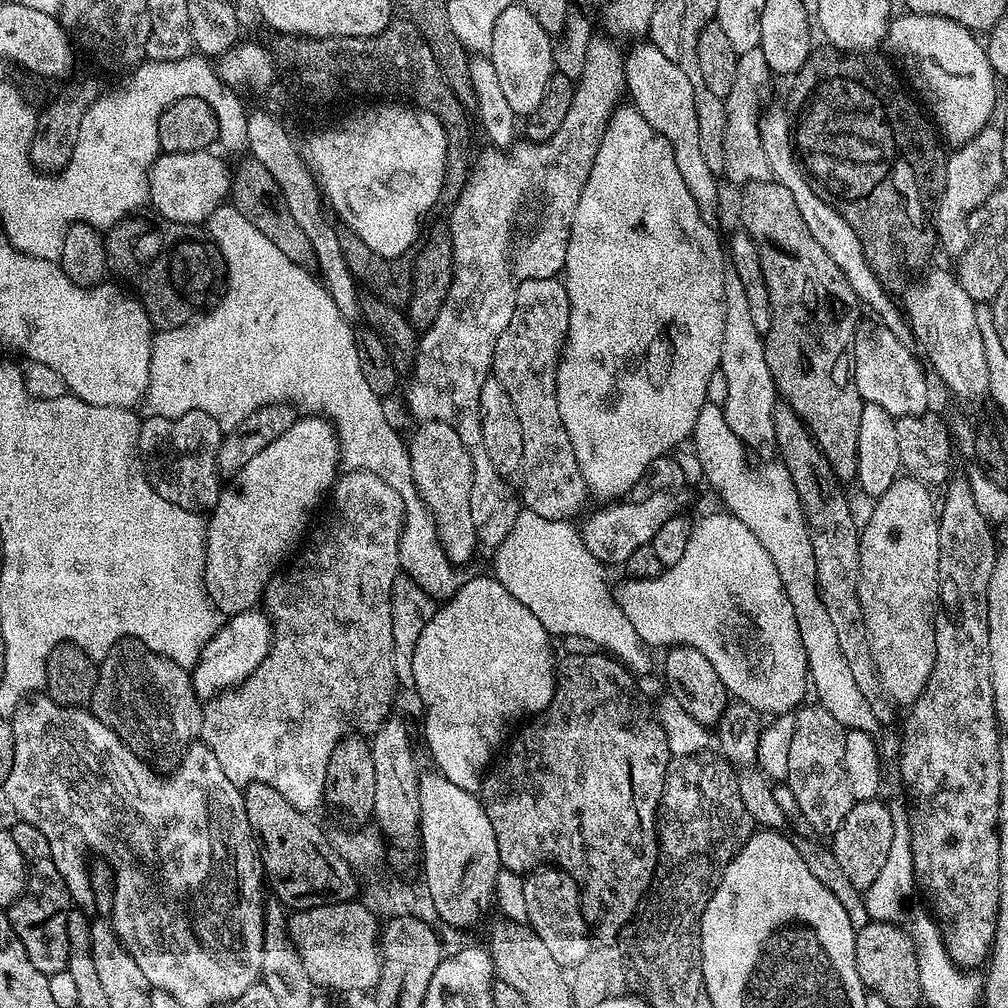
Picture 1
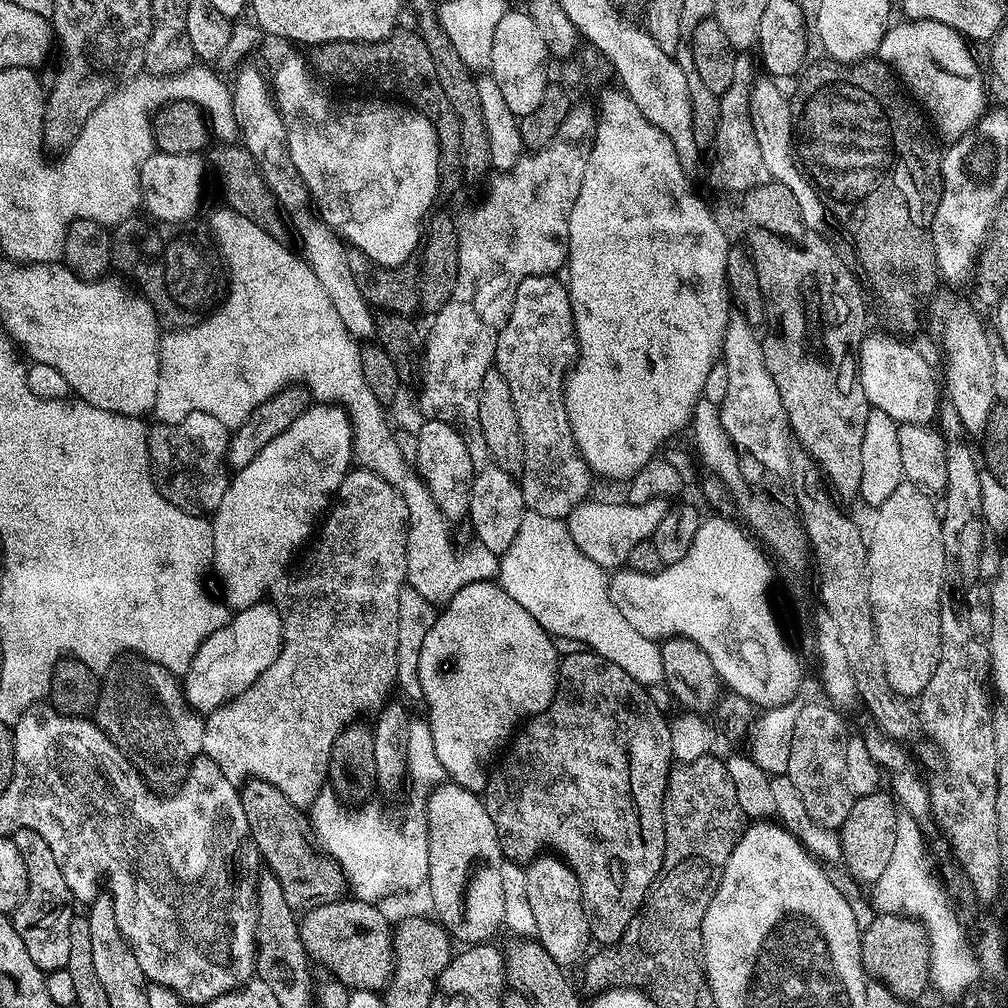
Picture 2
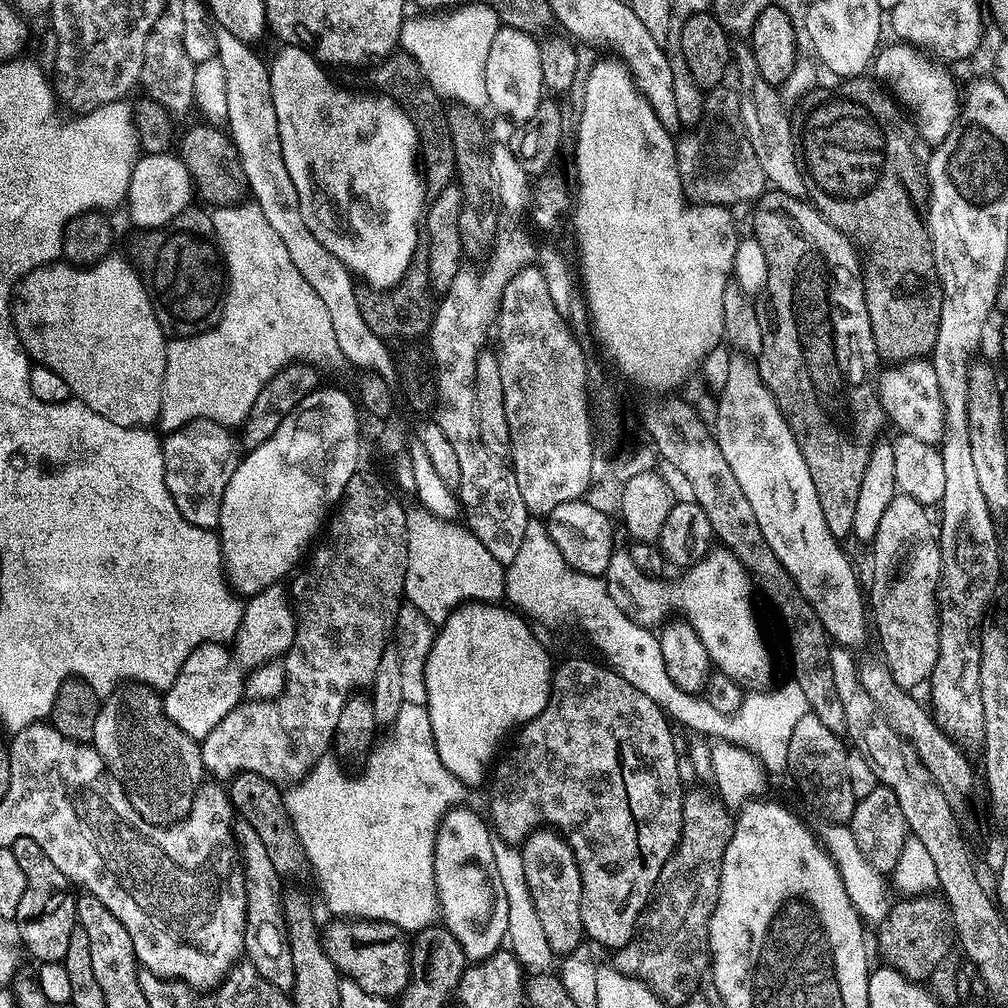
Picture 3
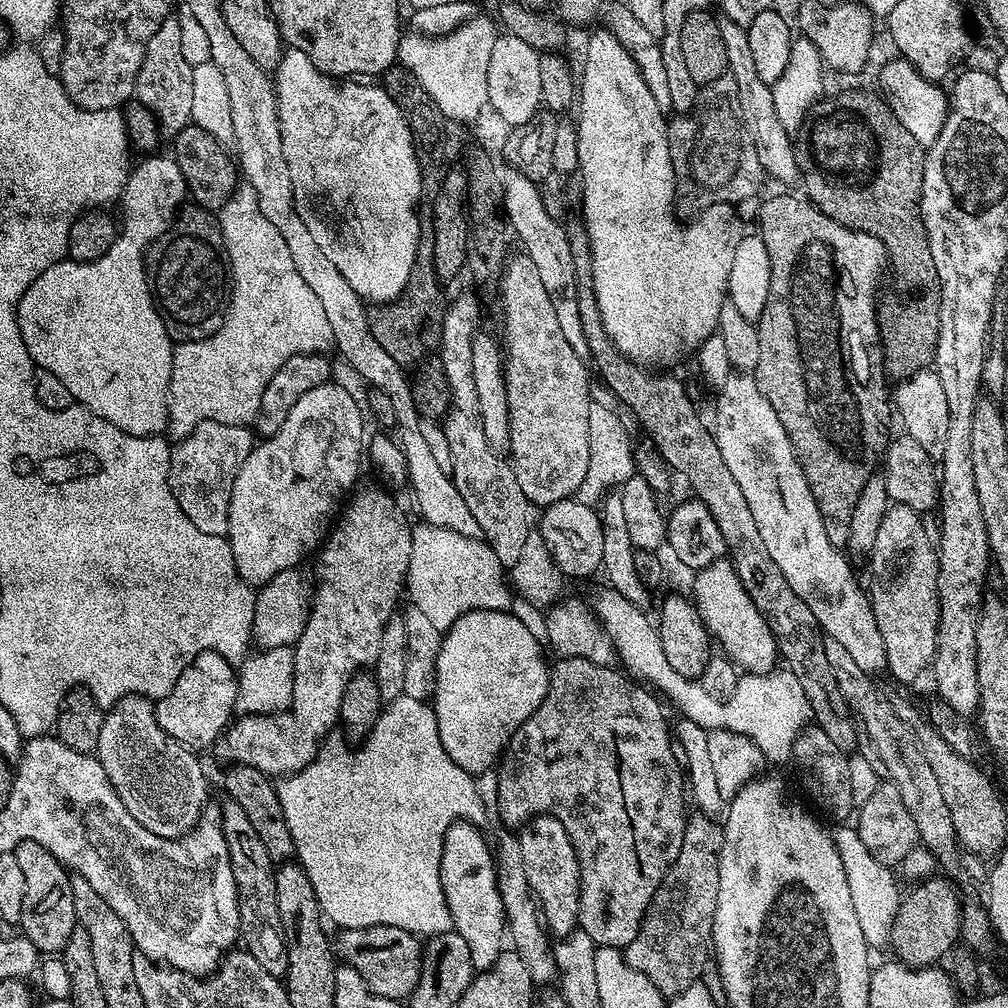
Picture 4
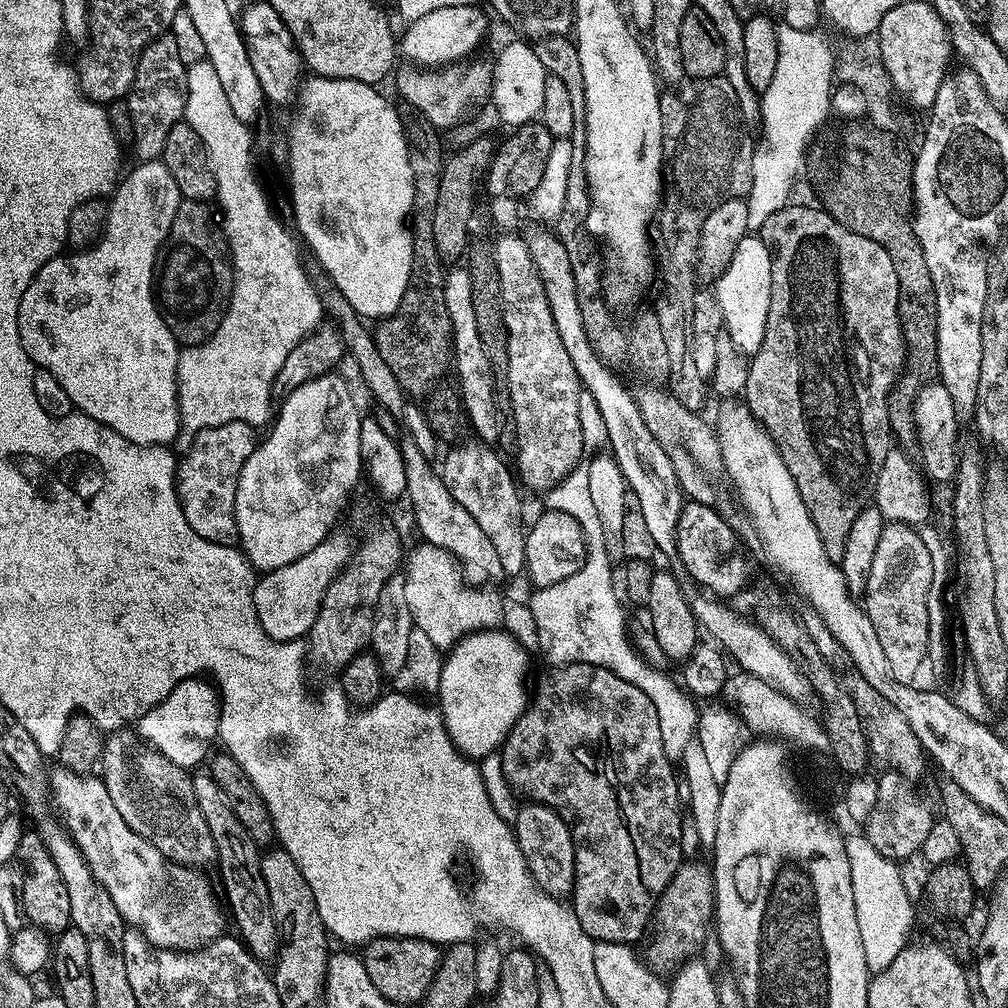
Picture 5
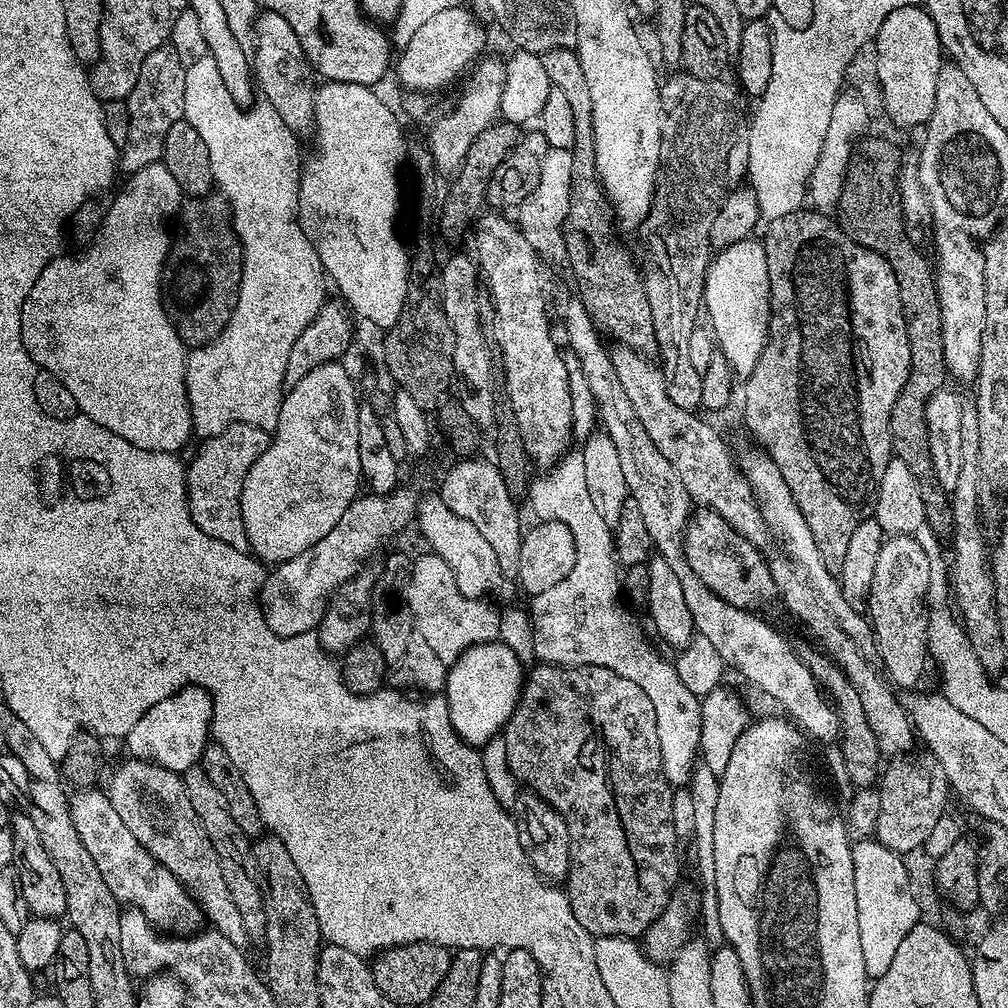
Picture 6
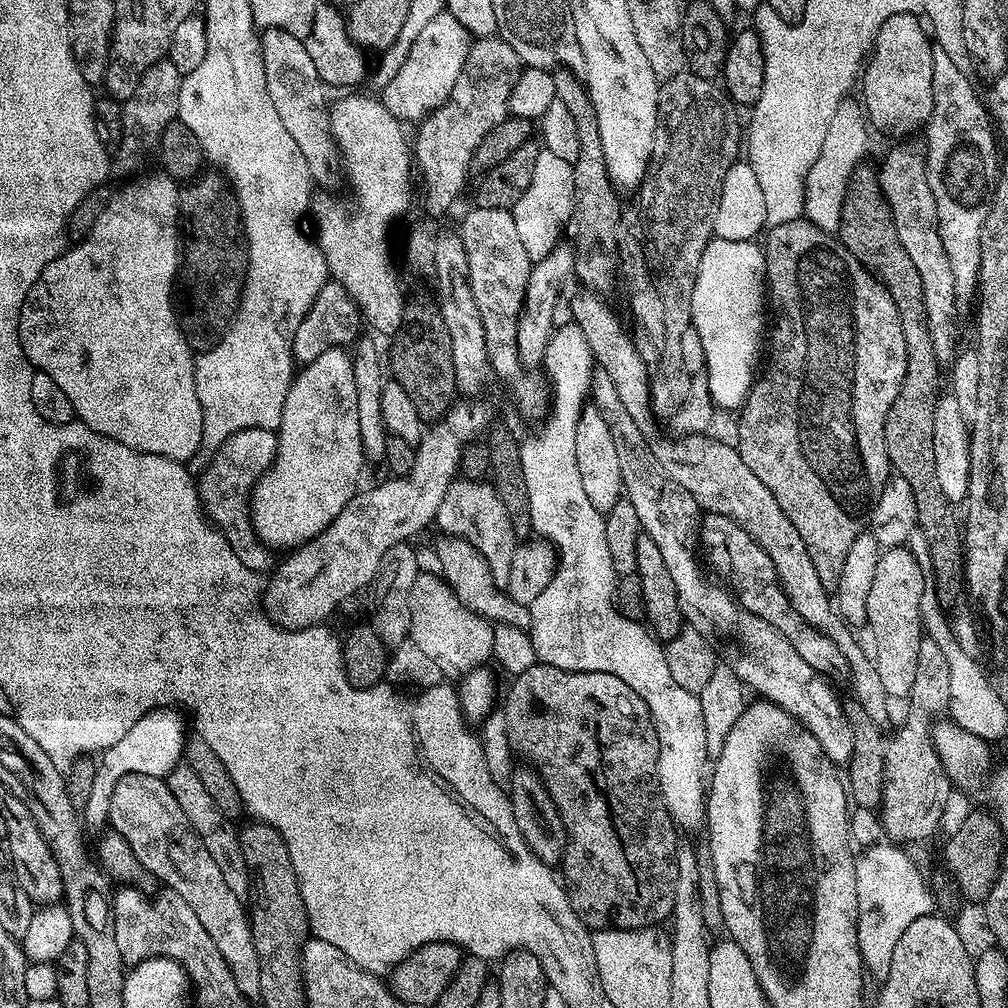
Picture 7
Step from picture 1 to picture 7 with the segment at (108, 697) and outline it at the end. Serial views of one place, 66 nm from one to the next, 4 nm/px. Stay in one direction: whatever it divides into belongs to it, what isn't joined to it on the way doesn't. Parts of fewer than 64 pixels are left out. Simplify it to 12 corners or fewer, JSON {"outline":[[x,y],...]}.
{"outline":[[167,779],[114,789],[108,819],[141,869],[182,894],[259,997],[245,901],[188,824]]}

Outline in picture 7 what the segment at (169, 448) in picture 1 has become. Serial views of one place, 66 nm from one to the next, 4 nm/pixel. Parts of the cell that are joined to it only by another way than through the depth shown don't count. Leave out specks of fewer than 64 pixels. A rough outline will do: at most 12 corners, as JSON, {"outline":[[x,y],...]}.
{"outline":[[271,428],[222,442],[198,476],[204,515],[242,566],[268,574],[252,488],[274,462]]}

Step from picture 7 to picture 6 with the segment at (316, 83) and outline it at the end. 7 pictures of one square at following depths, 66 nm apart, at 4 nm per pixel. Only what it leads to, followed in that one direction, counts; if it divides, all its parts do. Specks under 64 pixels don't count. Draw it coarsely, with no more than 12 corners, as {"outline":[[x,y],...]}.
{"outline":[[264,10],[250,63],[259,95],[297,134],[314,124],[298,34]]}

